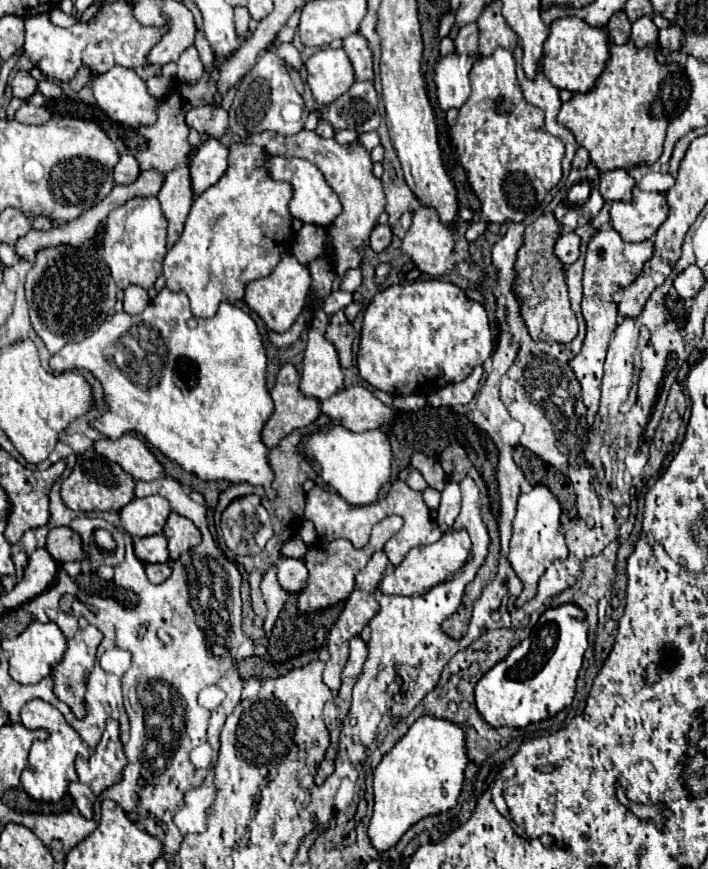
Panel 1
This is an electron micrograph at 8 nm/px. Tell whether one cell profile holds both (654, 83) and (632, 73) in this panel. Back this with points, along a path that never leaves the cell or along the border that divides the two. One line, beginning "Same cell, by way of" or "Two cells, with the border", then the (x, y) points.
Same cell, by way of (633, 79)

